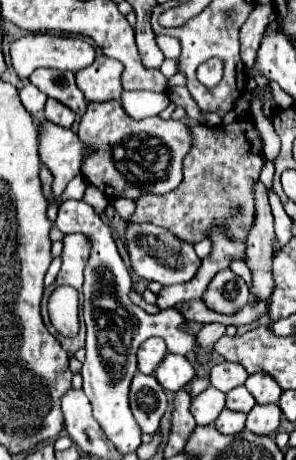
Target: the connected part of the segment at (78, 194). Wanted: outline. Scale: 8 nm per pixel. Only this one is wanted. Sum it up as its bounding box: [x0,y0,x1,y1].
[55,175,87,205]

